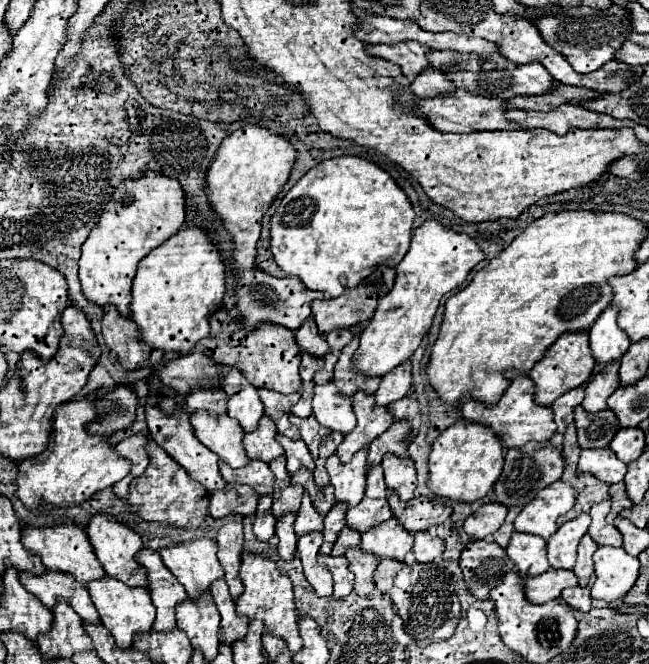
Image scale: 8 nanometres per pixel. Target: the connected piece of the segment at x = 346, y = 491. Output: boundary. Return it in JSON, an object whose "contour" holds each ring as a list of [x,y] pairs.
{"contour":[[[367,445],[359,449],[349,463],[339,463],[337,455],[327,459],[327,471],[331,485],[335,487],[337,501],[345,501],[355,507],[365,495],[365,473],[367,473]]]}

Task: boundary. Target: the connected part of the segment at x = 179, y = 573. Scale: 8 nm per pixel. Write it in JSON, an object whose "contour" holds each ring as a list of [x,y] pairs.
{"contour":[[[197,539],[189,543],[171,543],[161,549],[165,567],[185,587],[189,599],[197,599],[209,591],[209,585],[223,577],[223,567],[217,559],[217,541]]]}

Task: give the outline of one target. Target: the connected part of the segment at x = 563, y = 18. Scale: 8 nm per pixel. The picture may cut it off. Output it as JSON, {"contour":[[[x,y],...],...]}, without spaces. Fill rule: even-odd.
{"contour":[[[613,5],[605,11],[591,7],[571,7],[571,9],[551,9],[537,19],[537,29],[541,37],[555,47],[573,67],[575,73],[591,73],[615,57],[615,51],[623,45],[631,33],[631,19],[625,9]]]}

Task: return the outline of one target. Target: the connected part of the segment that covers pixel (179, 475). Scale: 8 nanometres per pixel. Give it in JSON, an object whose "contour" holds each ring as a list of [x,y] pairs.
{"contour":[[[153,439],[147,441],[147,453],[151,457],[149,467],[141,477],[135,477],[129,487],[129,509],[133,513],[139,513],[147,521],[159,521],[173,527],[183,529],[197,529],[207,515],[209,507],[209,493],[205,487],[197,481],[193,481],[187,471],[169,457],[167,451],[163,451]]]}

